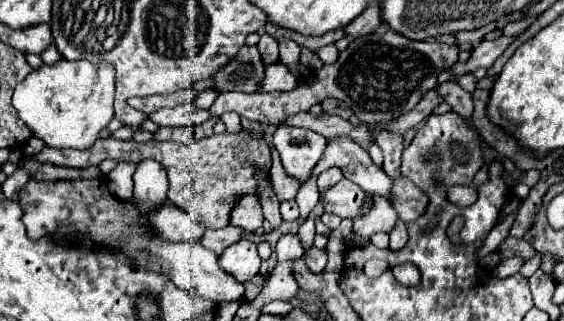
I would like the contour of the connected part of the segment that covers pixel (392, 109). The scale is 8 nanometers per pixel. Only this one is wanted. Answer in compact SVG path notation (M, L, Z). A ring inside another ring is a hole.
M386 30L384 34L368 34L354 38L334 64L330 66L324 64L304 82L298 82L298 86L292 92L276 92L276 94L228 92L228 94L220 94L214 100L210 112L214 116L222 116L224 112L236 112L250 122L280 124L290 114L310 110L314 104L322 104L326 98L338 98L348 106L352 106L352 112L360 118L360 122L366 122L366 126L374 132L374 144L378 144L384 152L382 168L394 180L400 176L404 134L388 132L384 126L390 120L396 120L402 114L410 112L420 102L420 98L438 84L440 70L448 68L448 64L456 60L458 56L454 58L454 46L444 46L444 50L440 50L440 42L414 42L404 36L398 36L392 30Z

